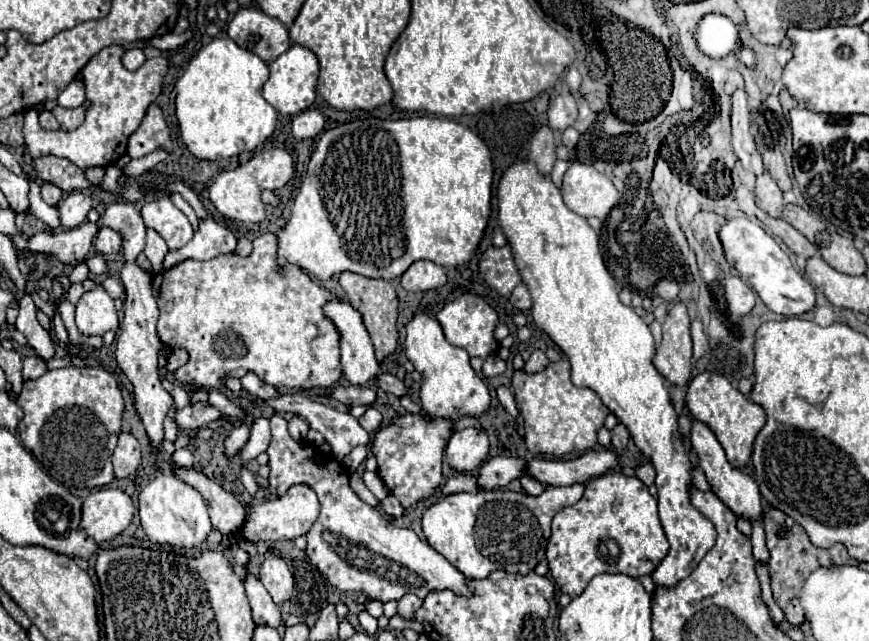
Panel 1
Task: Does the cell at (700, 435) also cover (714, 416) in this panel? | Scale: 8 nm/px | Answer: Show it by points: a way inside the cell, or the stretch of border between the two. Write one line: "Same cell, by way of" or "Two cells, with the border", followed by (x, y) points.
Two cells, with the border (693, 420), (701, 421), (708, 425), (716, 439), (720, 442), (720, 445), (722, 445), (722, 449), (726, 452), (728, 461), (735, 468), (742, 469)

